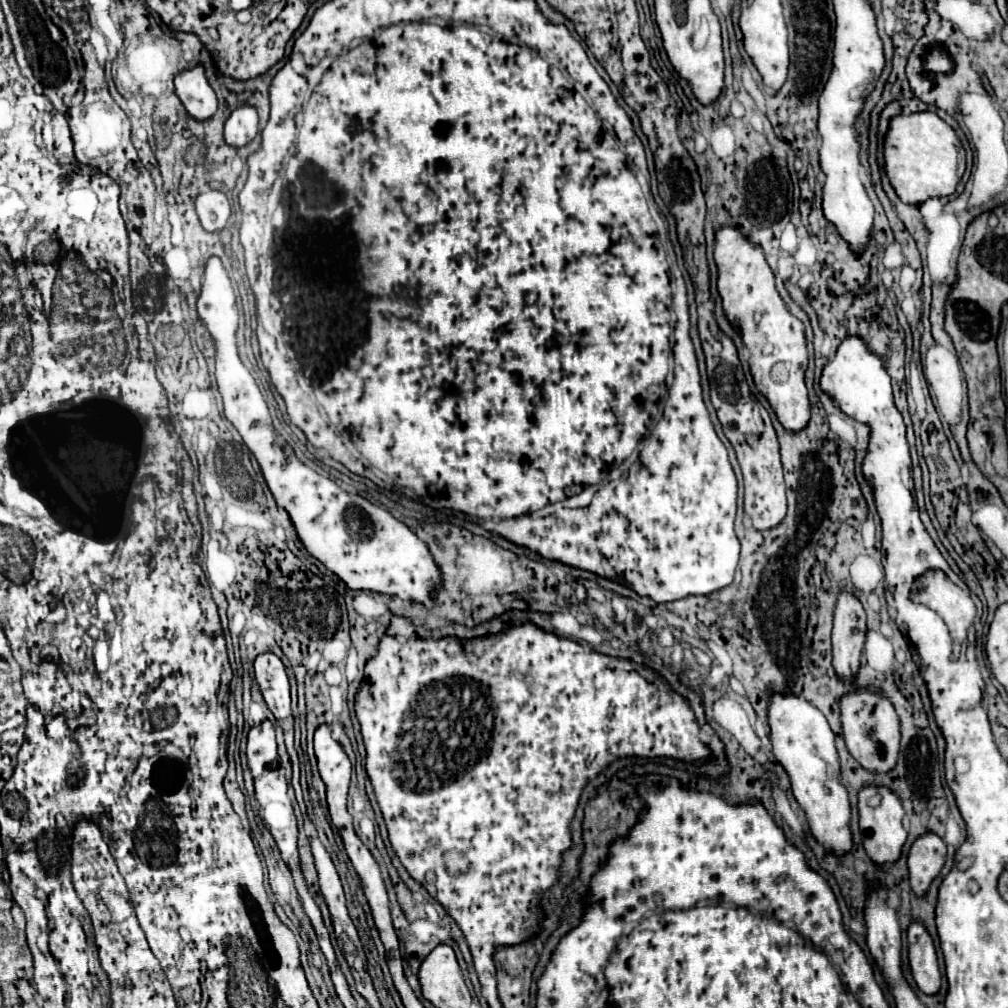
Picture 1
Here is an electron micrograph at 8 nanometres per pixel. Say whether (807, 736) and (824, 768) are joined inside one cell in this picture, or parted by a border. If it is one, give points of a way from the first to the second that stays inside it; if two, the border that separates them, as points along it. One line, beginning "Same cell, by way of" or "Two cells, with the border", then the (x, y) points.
Same cell, by way of (821, 767)

